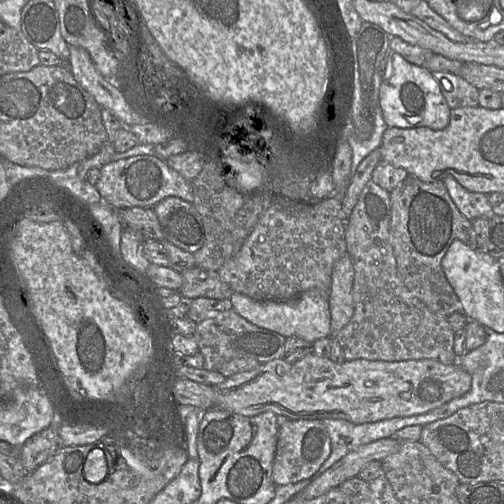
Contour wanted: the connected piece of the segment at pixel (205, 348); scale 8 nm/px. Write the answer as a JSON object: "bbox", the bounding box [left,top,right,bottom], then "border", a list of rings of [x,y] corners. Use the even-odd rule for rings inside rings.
{"bbox":[193,308,285,372],"border":[[[233,308],[214,312],[198,323],[193,336],[198,343],[199,351],[204,356],[204,368],[210,371],[219,372],[222,365],[235,358],[253,358],[263,364],[284,356],[285,337],[253,325],[241,317]]]}

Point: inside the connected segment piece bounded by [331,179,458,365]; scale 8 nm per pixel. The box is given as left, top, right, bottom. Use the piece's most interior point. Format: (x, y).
(389, 323)

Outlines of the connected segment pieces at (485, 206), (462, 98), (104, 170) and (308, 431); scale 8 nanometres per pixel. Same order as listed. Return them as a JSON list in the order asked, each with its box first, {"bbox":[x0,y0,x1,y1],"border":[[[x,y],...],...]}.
[{"bbox":[443,175,495,219],"border":[[[451,175],[443,181],[454,204],[467,219],[491,219],[495,216],[487,194],[468,191]]]},{"bbox":[431,72,479,110],"border":[[[431,72],[450,110],[478,106],[479,90],[459,75],[450,72]]]},{"bbox":[95,155,193,210],"border":[[[139,155],[117,161],[112,161],[100,168],[100,177],[95,184],[101,198],[115,210],[130,207],[154,207],[161,200],[175,196],[182,200],[193,203],[193,192],[191,181],[186,180],[181,174],[172,169],[166,160],[159,159],[153,155]]]},{"bbox":[272,419,331,486],"border":[[[288,419],[278,431],[272,479],[276,486],[297,483],[314,475],[331,453],[331,439],[319,419]]]}]

